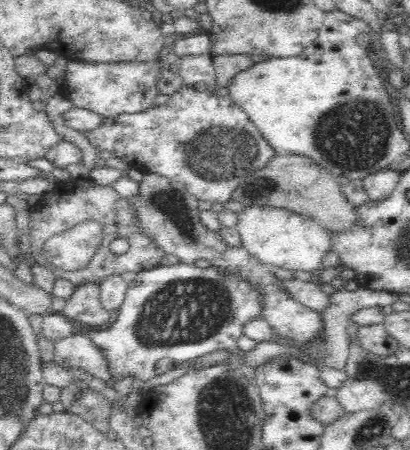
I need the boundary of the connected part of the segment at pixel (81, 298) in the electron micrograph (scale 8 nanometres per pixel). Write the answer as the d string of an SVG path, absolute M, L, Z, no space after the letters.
M83 285L78 287L76 295L66 302L64 318L70 323L88 326L91 332L100 331L100 327L109 326L110 314L102 309L99 300L99 287Z

